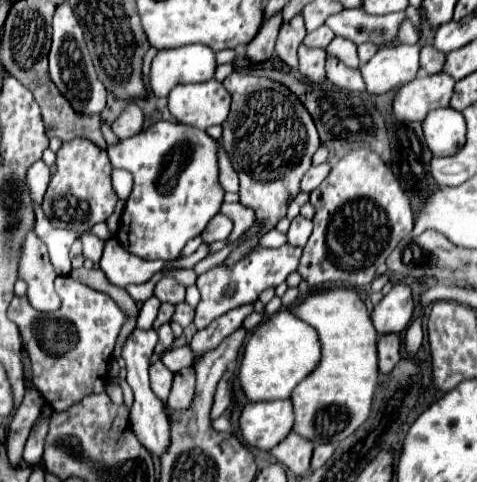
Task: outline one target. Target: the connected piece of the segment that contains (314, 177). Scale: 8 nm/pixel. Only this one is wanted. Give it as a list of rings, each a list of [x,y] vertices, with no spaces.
[[[324,162],[324,164],[320,164],[320,166],[312,166],[312,168],[306,172],[304,180],[302,180],[302,192],[312,192],[314,188],[318,188],[328,174],[330,174],[330,164],[328,164],[328,162]]]

